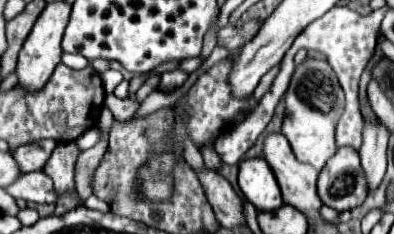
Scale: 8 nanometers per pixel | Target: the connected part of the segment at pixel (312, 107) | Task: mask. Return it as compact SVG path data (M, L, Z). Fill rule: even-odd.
M305 59L293 73L289 89L285 93L285 119L281 133L289 139L289 145L301 163L313 165L317 171L335 155L335 125L343 113L345 97L333 69L323 59Z

